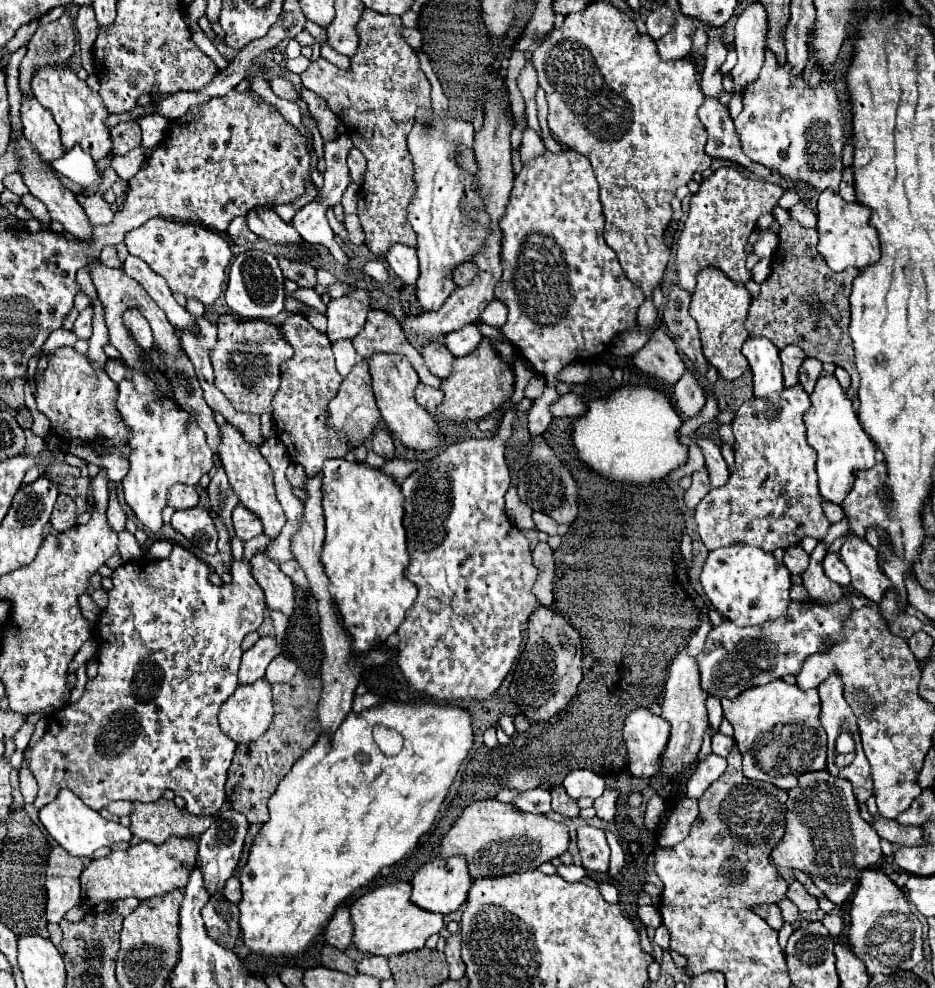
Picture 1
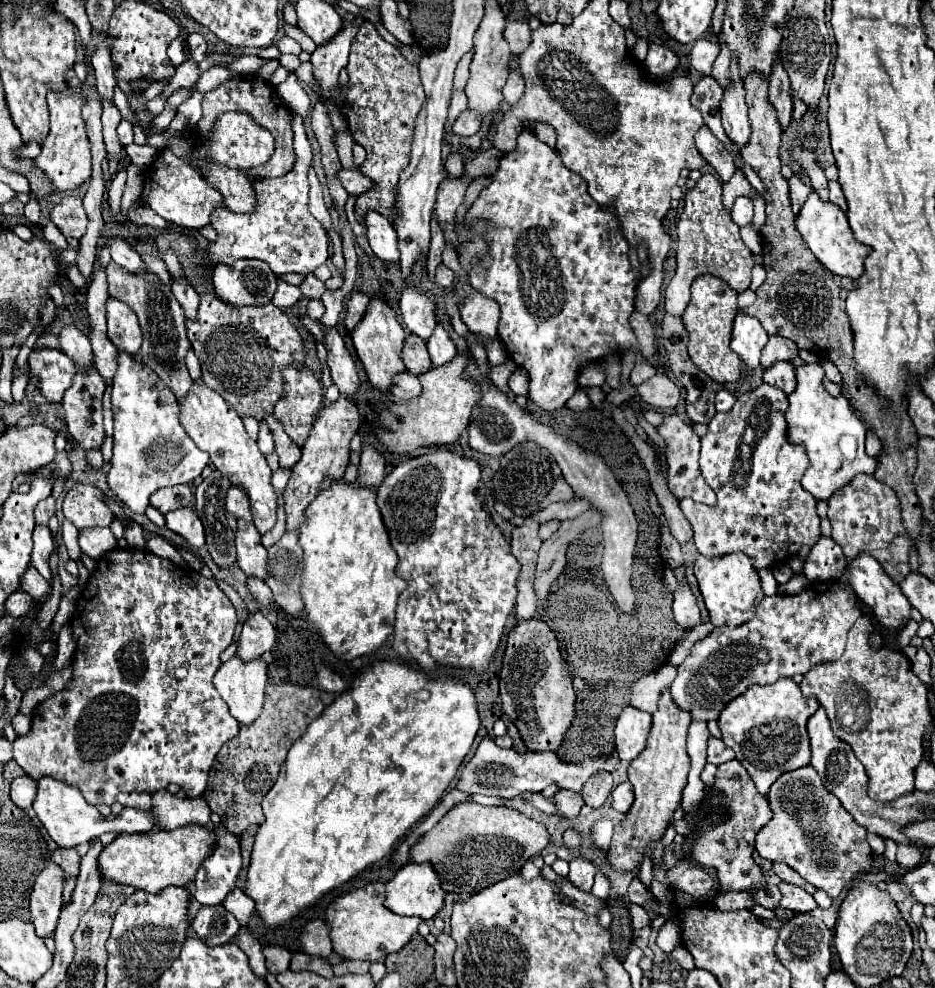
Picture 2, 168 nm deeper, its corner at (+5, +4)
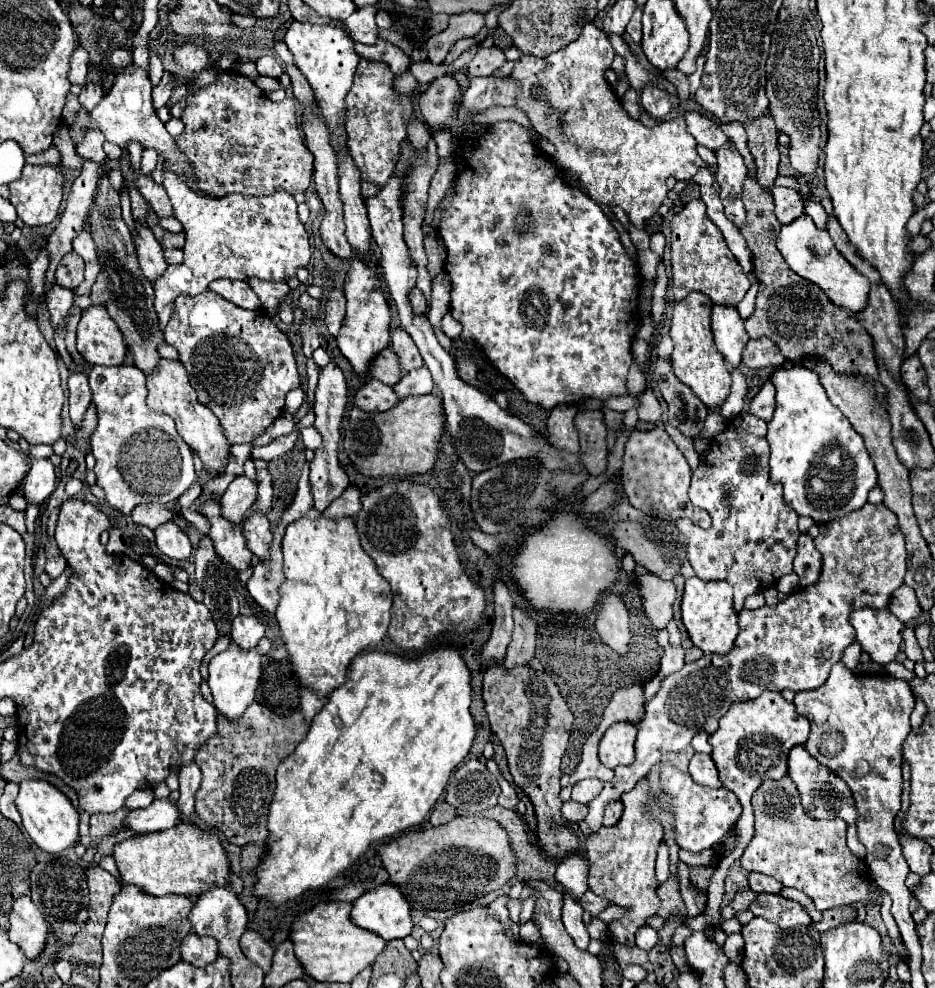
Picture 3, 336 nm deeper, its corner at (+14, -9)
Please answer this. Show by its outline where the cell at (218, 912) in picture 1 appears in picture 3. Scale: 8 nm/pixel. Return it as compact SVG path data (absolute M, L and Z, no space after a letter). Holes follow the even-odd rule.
M188 934L180 944L180 954L184 962L204 968L218 958L218 946L216 940L210 936L200 938L196 934Z

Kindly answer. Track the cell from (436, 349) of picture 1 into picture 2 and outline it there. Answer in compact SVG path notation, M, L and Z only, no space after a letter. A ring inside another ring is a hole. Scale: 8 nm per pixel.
M407 335L405 347L403 347L403 363L409 373L421 375L431 369L431 359L427 351L427 343L419 339L417 335Z

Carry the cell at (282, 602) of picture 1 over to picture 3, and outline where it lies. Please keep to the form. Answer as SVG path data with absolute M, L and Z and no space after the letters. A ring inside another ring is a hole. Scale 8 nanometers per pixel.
M212 496L208 502L200 506L200 514L210 522L208 536L216 548L216 552L236 570L250 568L252 552L246 548L246 538L242 536L242 526L228 522L220 512L220 496Z

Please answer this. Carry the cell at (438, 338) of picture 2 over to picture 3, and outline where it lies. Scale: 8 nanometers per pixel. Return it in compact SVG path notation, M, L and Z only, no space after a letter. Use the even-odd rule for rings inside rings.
M420 368L420 370L412 370L408 374L404 374L400 378L398 384L392 386L392 390L396 390L396 396L402 400L406 396L422 396L422 394L430 394L432 392L432 376L428 372L428 368Z

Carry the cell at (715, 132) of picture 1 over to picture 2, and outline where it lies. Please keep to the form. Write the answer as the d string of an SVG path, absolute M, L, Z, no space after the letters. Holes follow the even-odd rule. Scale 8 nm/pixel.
M701 127L695 135L695 143L705 161L719 173L721 181L727 181L735 173L735 163L725 145L709 131L709 127Z

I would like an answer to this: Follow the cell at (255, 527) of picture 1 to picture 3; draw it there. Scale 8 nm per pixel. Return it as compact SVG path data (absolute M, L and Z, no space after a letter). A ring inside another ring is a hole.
M238 474L222 494L220 502L222 514L232 524L242 524L242 514L256 502L256 484L246 474Z

